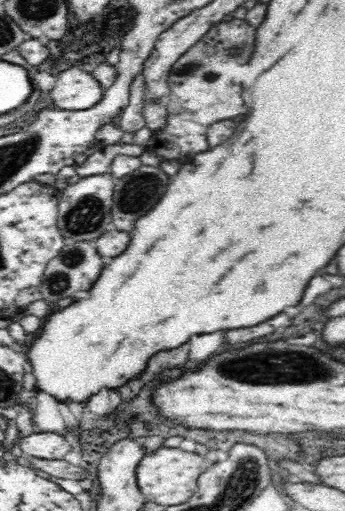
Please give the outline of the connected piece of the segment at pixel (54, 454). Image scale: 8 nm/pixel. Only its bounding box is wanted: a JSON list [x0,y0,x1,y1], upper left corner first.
[20,432,71,460]

